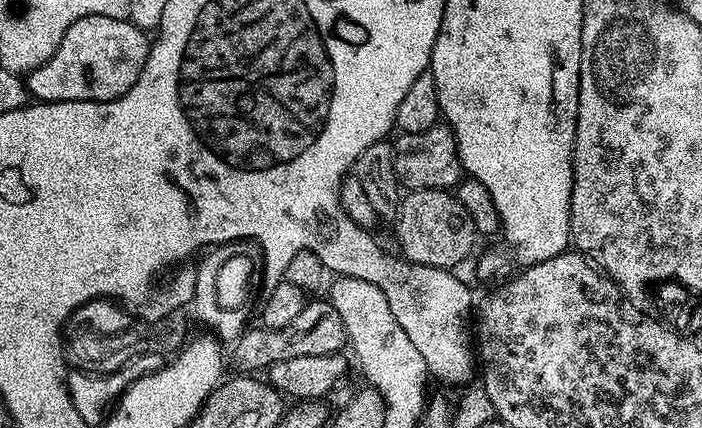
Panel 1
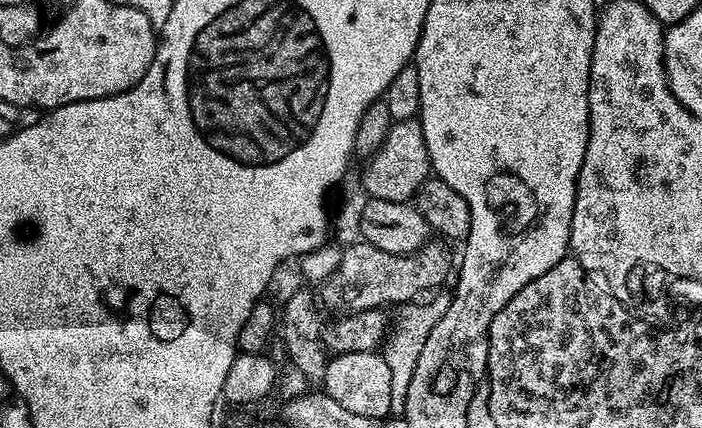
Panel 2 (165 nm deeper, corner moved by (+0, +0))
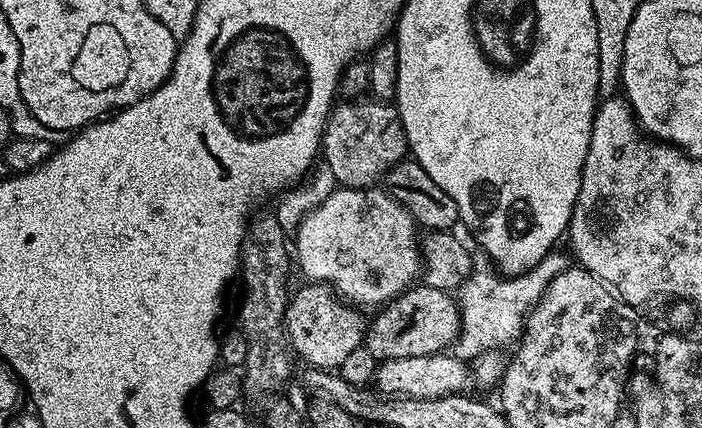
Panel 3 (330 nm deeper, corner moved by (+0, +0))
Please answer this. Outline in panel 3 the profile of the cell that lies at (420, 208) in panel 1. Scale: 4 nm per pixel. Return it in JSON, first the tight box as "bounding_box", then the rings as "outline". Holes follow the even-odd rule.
{"bounding_box":[284,282,362,370],"outline":[[[308,282],[291,293],[288,309],[284,312],[284,328],[288,331],[288,342],[292,345],[293,353],[300,356],[305,361],[305,365],[329,370],[336,370],[341,367],[350,352],[361,347],[362,344],[362,324],[360,328],[361,313],[353,305],[337,298],[331,287],[327,284],[317,284]]]}

